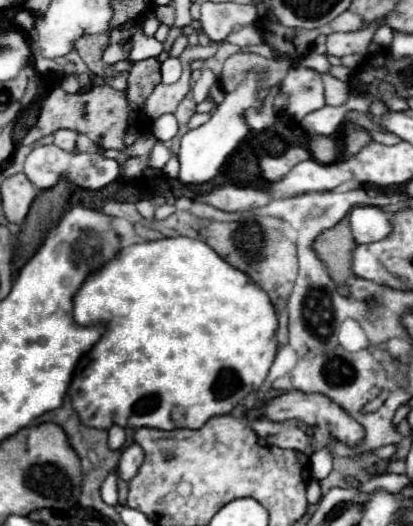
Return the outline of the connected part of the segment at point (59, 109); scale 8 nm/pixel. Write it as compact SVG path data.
M56 87L40 101L38 121L26 133L26 137L22 139L22 145L32 145L34 141L38 141L44 135L50 135L58 129L72 129L78 133L86 133L96 145L100 145L104 149L120 149L120 147L124 147L128 115L130 115L130 107L128 107L124 91L116 91L110 87L94 87L94 89L84 89L76 95L68 95Z

